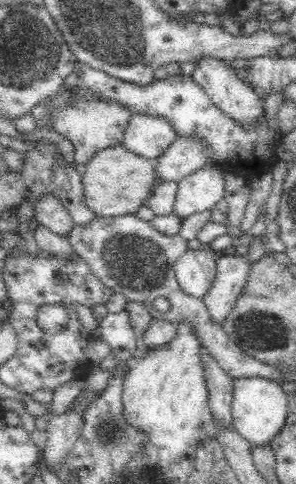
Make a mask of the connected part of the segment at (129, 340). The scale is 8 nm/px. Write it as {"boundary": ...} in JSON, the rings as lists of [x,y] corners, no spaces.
{"boundary":[[[124,308],[120,312],[109,312],[101,323],[102,338],[110,343],[112,355],[116,356],[120,366],[131,366],[128,358],[134,354],[138,344],[130,323],[130,311]]]}

